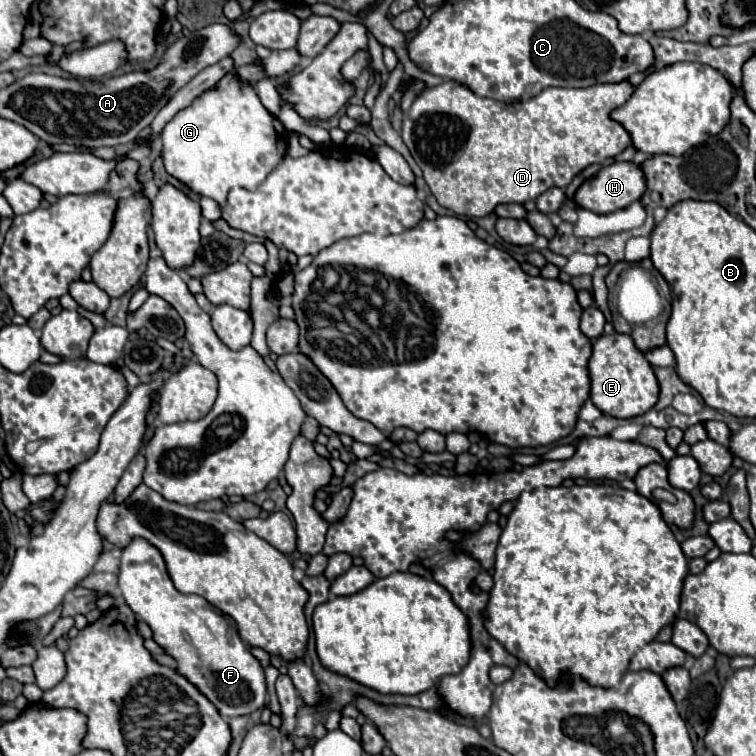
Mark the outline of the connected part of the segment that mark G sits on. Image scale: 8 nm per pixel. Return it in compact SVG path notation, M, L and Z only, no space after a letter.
M227 73L215 87L199 95L187 109L179 111L161 131L163 141L163 163L169 175L185 183L193 193L215 199L221 207L227 203L227 193L231 187L259 189L267 175L279 165L287 153L287 129L273 117L255 95L253 87L239 81L233 73Z

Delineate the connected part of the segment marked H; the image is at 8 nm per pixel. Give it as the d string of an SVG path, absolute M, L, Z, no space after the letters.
M613 163L587 179L573 197L573 203L593 213L613 213L639 201L645 191L645 177L633 163Z

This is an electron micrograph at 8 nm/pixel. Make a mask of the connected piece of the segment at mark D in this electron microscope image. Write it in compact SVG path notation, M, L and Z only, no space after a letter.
M443 81L437 87L425 89L423 93L417 95L417 99L413 101L409 113L403 119L403 141L409 147L413 159L417 161L417 165L423 171L423 179L429 185L431 193L435 195L435 199L439 201L439 205L455 211L457 215L465 215L465 217L485 217L489 213L493 213L495 205L499 203L525 203L529 199L537 199L543 191L547 191L549 187L561 187L565 189L571 179L581 173L587 165L591 163L603 163L607 157L615 157L619 155L625 147L631 145L631 135L625 131L625 127L617 121L611 119L611 111L625 105L627 99L633 95L635 87L629 81L619 81L619 83L611 83L611 85L591 85L587 89L565 89L565 87L547 87L543 89L537 97L527 99L527 101L517 101L517 103L503 103L503 101L495 101L495 99L487 99L487 97L479 97L475 93L471 93L467 87L455 83L455 81Z

